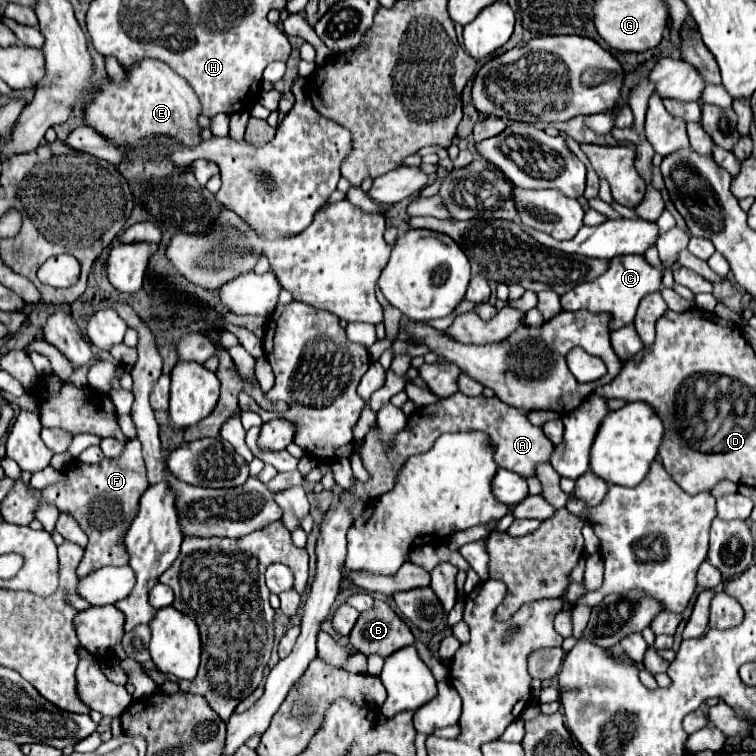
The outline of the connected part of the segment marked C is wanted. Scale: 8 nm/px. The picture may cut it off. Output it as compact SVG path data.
M620 255L620 257L610 259L606 273L596 277L592 283L584 283L568 291L566 295L560 297L560 303L564 311L588 309L592 313L610 313L612 315L610 329L620 329L634 321L640 299L648 293L660 291L660 283L662 283L662 271L652 267L644 259L644 255Z

